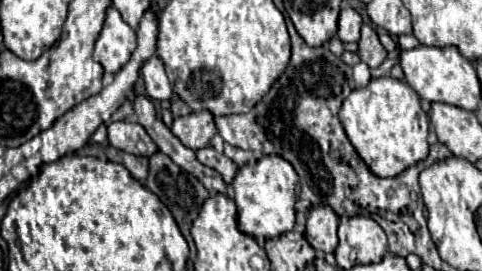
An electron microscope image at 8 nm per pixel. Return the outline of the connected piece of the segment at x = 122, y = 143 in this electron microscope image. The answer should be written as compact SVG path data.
M131 121L107 123L107 139L109 139L109 145L113 145L115 149L133 153L133 155L139 155L137 147L135 147L135 143L139 139L147 145L147 155L153 155L157 151L157 145L147 135L147 131L139 123L131 123Z

